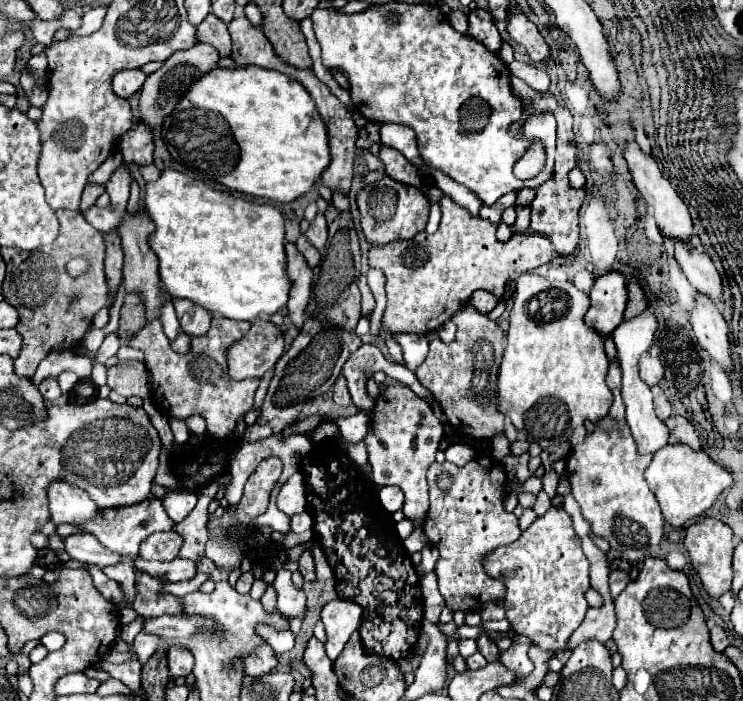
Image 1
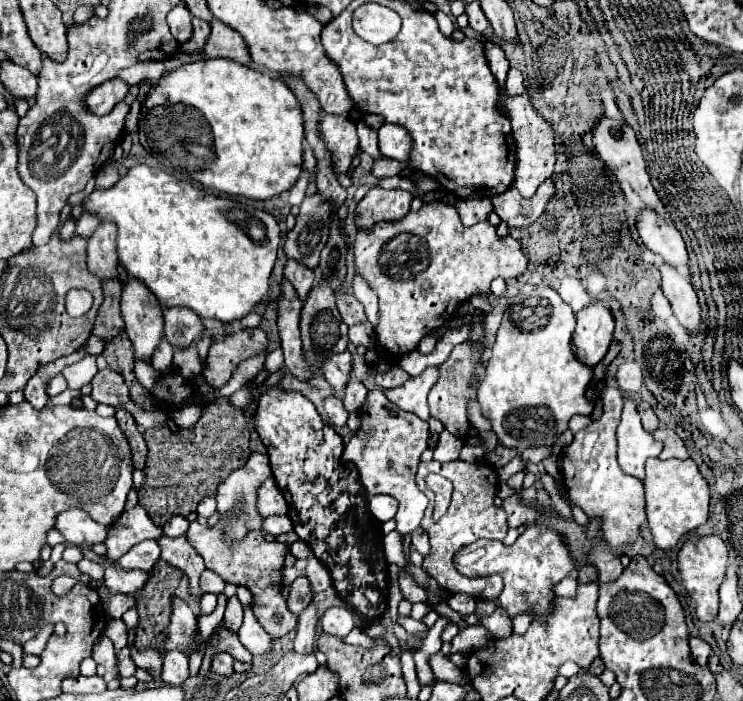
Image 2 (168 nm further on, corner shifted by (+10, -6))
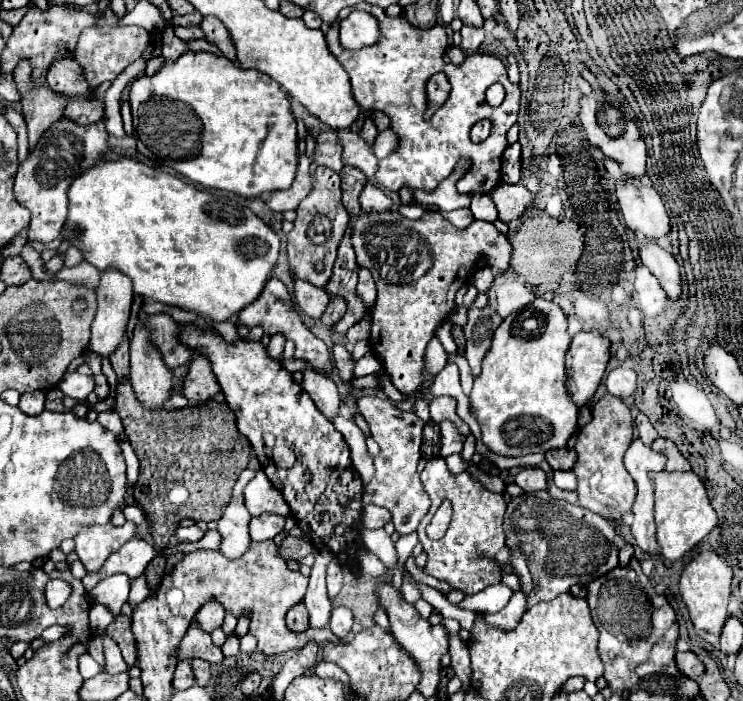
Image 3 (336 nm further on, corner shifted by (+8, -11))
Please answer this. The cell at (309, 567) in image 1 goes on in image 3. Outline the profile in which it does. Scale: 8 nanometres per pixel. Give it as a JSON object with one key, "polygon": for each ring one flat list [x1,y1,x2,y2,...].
{"polygon":[[301,602,301,604,295,604,295,606,287,612,287,626,289,626,291,630,295,630,295,632,305,632,305,630,309,628,307,620,309,620,309,616,307,616,307,608,305,608,303,602]]}

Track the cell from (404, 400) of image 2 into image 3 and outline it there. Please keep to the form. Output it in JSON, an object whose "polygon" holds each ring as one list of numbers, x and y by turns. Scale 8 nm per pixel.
{"polygon":[[397,210,349,218,357,264,371,272,377,286,369,346,383,362,383,370,389,374,393,386,409,396,409,400,397,404,397,408,413,412,413,402,429,394,419,392,421,384,429,380,423,372,425,348,435,336,437,326,453,312,457,290,467,282,477,262,491,266,493,272,505,272,509,268,511,244,491,222,473,220,473,224,459,230,439,212,425,212,421,220,407,220]]}

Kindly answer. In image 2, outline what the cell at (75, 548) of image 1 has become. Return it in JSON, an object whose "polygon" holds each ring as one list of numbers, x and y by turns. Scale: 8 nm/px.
{"polygon":[[101,557,99,565,105,571,105,585,115,593,135,593,145,587,145,579,149,579,147,571,127,571,109,557]]}

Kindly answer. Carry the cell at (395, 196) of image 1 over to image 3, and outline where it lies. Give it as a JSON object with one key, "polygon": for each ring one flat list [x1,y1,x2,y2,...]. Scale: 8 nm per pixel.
{"polygon":[[365,184,363,192,359,194,359,204,363,212,385,212,393,208,391,198,375,184]]}

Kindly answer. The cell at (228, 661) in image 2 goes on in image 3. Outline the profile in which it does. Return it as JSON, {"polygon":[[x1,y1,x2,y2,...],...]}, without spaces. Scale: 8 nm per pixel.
{"polygon":[[195,622,189,626,187,634,183,636,183,644,179,644,179,660,191,660,191,656,199,656,211,664,223,662,223,652,219,646,211,642,211,636,203,632]]}

